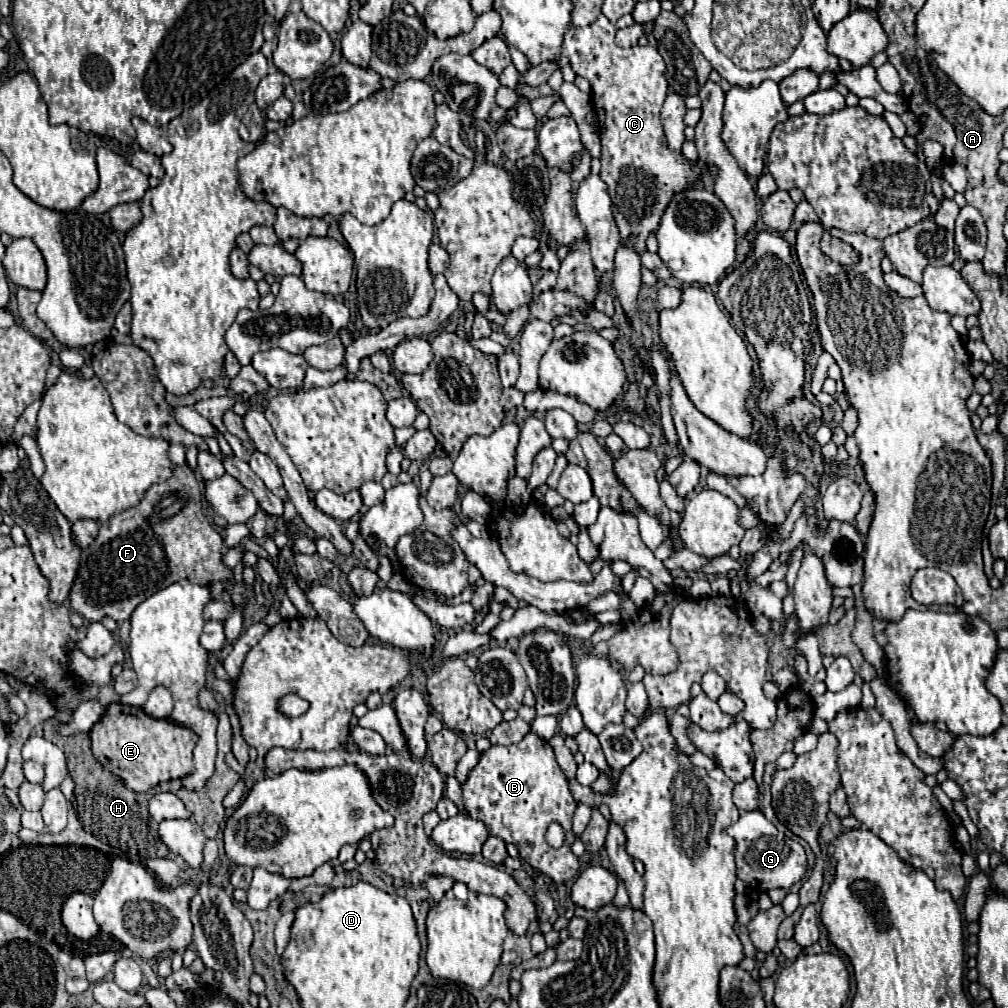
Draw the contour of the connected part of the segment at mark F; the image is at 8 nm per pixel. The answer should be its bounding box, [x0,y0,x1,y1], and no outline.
[70,466,232,624]

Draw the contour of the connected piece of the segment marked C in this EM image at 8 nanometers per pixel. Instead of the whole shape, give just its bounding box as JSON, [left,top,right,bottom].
[562,16,700,254]

